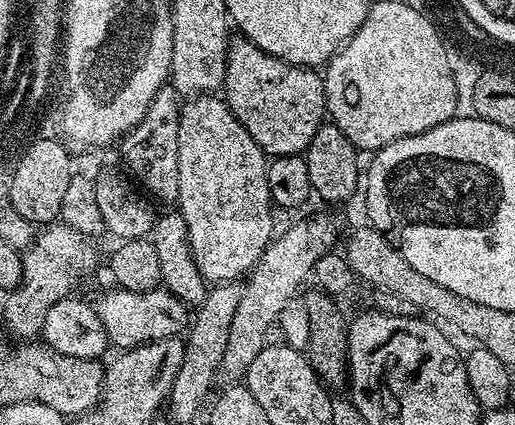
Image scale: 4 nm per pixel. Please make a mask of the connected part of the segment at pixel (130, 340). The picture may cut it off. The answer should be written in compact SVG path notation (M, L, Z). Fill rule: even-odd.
M116 287L110 293L95 301L95 308L110 346L118 345L118 350L134 349L136 345L146 345L149 341L158 341L168 337L181 337L191 324L190 306L183 304L164 287L158 287L140 293Z

